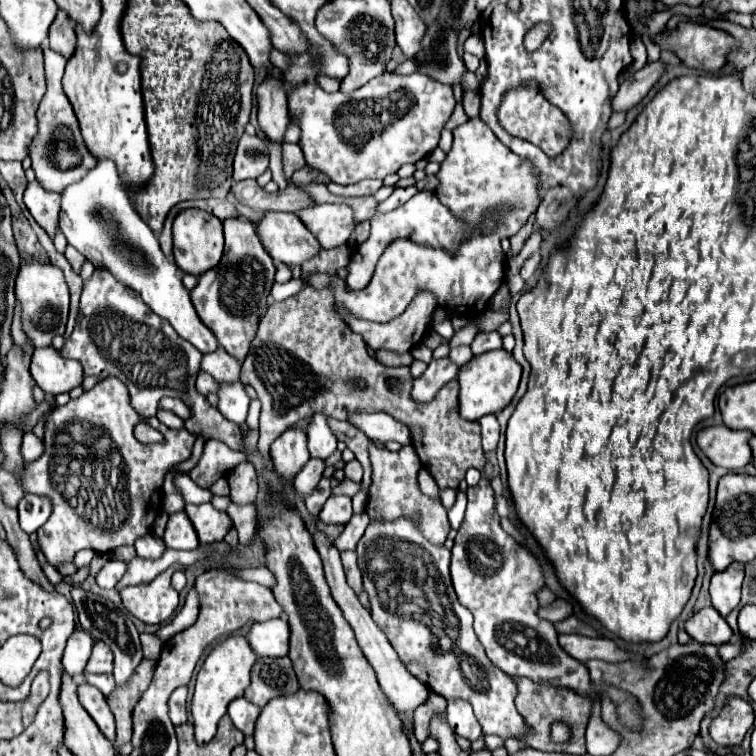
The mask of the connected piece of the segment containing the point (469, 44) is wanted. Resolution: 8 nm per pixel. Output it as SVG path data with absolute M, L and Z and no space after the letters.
M471 34L471 36L465 40L465 52L471 52L471 54L475 54L477 58L483 58L485 48L483 48L483 38L481 38L481 34Z

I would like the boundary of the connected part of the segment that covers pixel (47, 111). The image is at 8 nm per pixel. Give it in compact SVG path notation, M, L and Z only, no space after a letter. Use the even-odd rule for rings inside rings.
M49 46L43 48L43 58L45 58L43 64L45 64L47 92L37 110L39 132L29 146L29 158L33 162L31 168L35 170L39 184L43 184L43 188L49 188L51 192L63 192L65 186L77 182L85 172L89 172L97 164L97 158L91 156L89 148L79 132L79 120L71 108L71 102L67 100L67 94L63 92L63 86L61 86L63 68L65 68L67 60L59 52L53 52ZM61 164L67 164L67 166L61 166Z

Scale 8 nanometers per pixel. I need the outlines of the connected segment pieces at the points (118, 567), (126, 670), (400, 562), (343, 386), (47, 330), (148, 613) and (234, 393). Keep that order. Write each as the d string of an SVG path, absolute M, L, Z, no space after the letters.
M109 560L95 576L97 584L101 588L115 588L115 584L123 578L123 574L127 572L127 562L123 560Z
M81 592L81 594L73 594L73 604L77 608L77 616L79 616L79 624L81 628L97 638L97 640L103 640L105 644L111 646L113 650L113 656L115 656L115 670L113 670L113 676L115 676L115 682L117 682L117 688L125 686L129 682L129 678L133 676L135 668L141 664L143 660L143 652L141 652L141 642L139 642L139 632L135 628L135 624L131 622L131 614L127 610L121 610L117 608L111 600L107 598L101 598L97 594L91 594L91 592Z
M415 518L373 520L357 544L363 586L369 594L371 616L391 640L405 668L447 700L465 700L473 706L485 734L517 738L527 726L513 698L517 686L487 658L473 632L473 614L459 604L451 576L451 552L431 544L415 524Z
M345 244L339 248L333 248L333 250L321 250L313 260L309 260L301 266L303 288L299 290L299 294L287 298L285 302L273 302L269 306L265 318L259 322L257 336L253 338L249 354L241 366L241 380L245 384L253 386L259 400L261 400L259 458L263 462L269 462L271 460L269 458L271 442L279 434L283 434L293 422L297 422L305 416L313 416L315 412L323 412L327 416L347 420L347 416L355 410L367 410L367 412L381 410L411 428L413 448L415 448L417 456L421 458L423 466L435 478L437 486L439 488L457 488L469 468L481 470L485 466L485 456L483 456L483 448L481 448L481 434L479 434L481 428L477 422L469 422L459 416L459 382L457 380L447 382L439 390L439 394L433 398L433 402L429 402L429 404L413 402L411 400L413 378L409 374L409 368L407 366L387 368L387 366L379 364L373 356L369 356L367 344L363 342L363 338L359 334L351 332L351 328L333 312L335 296L333 296L331 288L317 290L309 284L309 280L307 280L309 274L327 272L329 276L337 276L337 270L345 268L349 264L349 260L351 260L351 252L349 252L349 246L345 246Z
M25 264L17 272L15 280L15 296L21 304L21 326L27 338L33 342L35 348L49 346L55 336L65 334L67 312L69 312L69 288L63 278L61 268L53 264Z
M181 564L161 572L153 582L141 586L127 586L121 590L123 606L145 624L161 624L173 616L179 606L179 592L171 588L173 570L183 570Z
M237 380L237 382L221 382L219 390L217 390L219 412L235 424L243 424L247 418L247 412L249 412L251 398L245 388L247 386L241 380Z

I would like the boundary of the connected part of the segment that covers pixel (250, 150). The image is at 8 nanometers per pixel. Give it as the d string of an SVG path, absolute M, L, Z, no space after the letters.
M243 136L239 140L239 148L235 154L235 172L233 180L259 178L269 168L269 154L259 136Z

